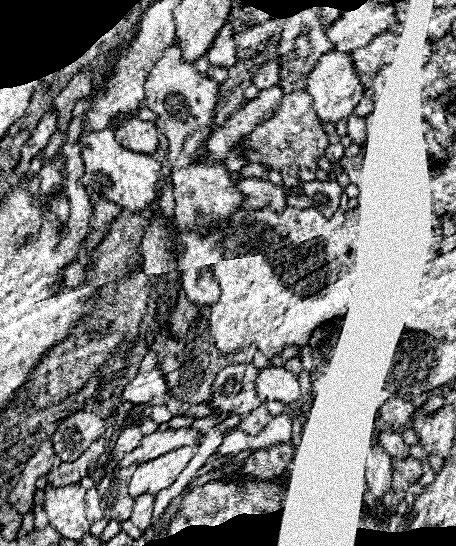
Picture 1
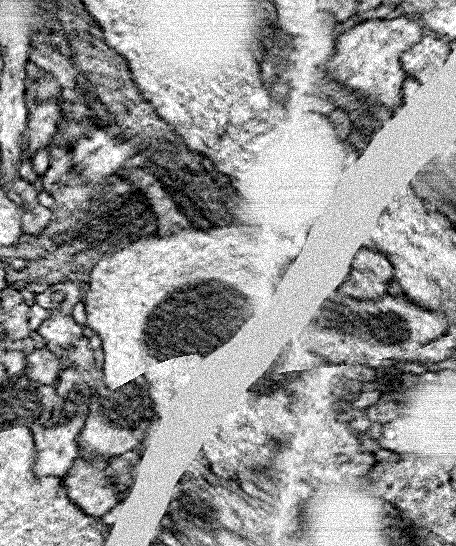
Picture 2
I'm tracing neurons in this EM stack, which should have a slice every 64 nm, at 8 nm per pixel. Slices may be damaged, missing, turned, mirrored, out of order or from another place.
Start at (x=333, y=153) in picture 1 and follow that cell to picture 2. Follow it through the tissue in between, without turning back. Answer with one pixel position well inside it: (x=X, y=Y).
(x=358, y=423)

